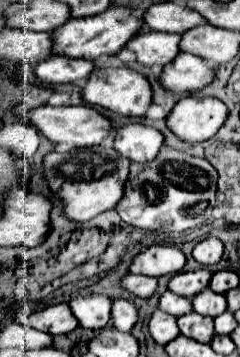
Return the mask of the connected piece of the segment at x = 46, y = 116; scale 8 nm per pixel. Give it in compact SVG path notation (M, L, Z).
M44 105L44 107L28 109L28 111L22 111L22 113L26 115L26 119L34 127L38 127L42 131L42 135L46 135L52 141L55 151L60 151L60 153L79 147L100 145L106 137L110 137L116 131L112 121L108 117L104 117L102 113L98 113L90 105L80 105L80 107L50 107L50 105Z

